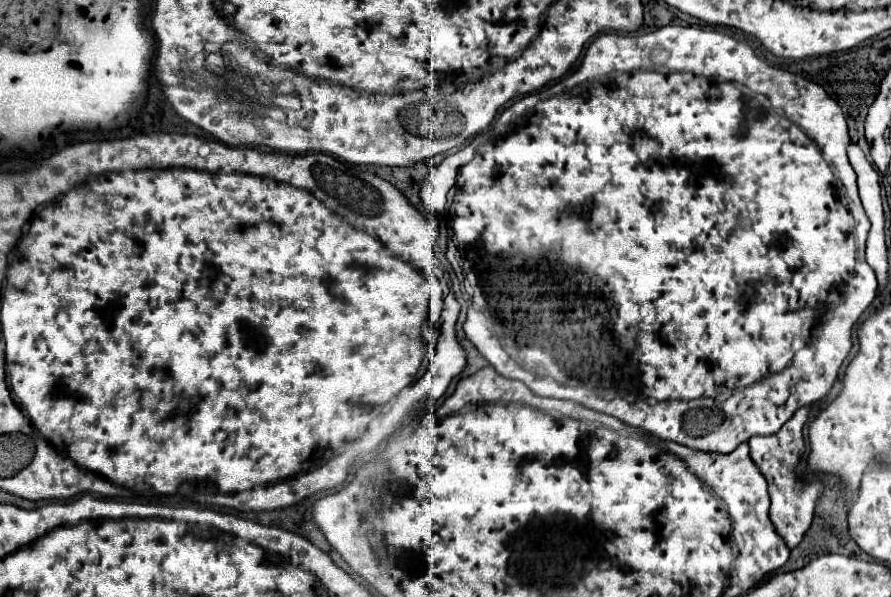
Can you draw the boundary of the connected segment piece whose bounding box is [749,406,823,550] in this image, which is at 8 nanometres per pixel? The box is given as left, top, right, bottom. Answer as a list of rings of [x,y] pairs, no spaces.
[[[811,406],[801,408],[797,414],[793,414],[791,420],[787,420],[779,432],[771,434],[771,436],[753,436],[749,440],[749,448],[751,448],[751,460],[757,464],[759,472],[765,476],[767,484],[769,484],[769,496],[771,496],[771,522],[777,530],[777,534],[785,540],[787,548],[795,548],[799,546],[799,542],[803,540],[803,534],[807,532],[807,528],[811,526],[813,520],[813,510],[815,510],[815,502],[823,492],[823,484],[815,478],[811,480],[801,480],[795,474],[795,468],[799,466],[799,460],[805,452],[805,444],[803,444],[803,436],[801,436],[801,428],[809,418],[809,410]]]

